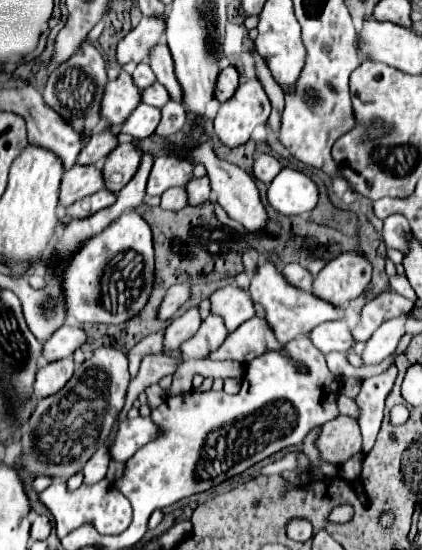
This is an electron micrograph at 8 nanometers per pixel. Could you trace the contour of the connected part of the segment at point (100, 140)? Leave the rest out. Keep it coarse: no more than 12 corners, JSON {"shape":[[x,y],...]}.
{"shape":[[111,130],[93,134],[77,164],[95,164],[115,146]]}

